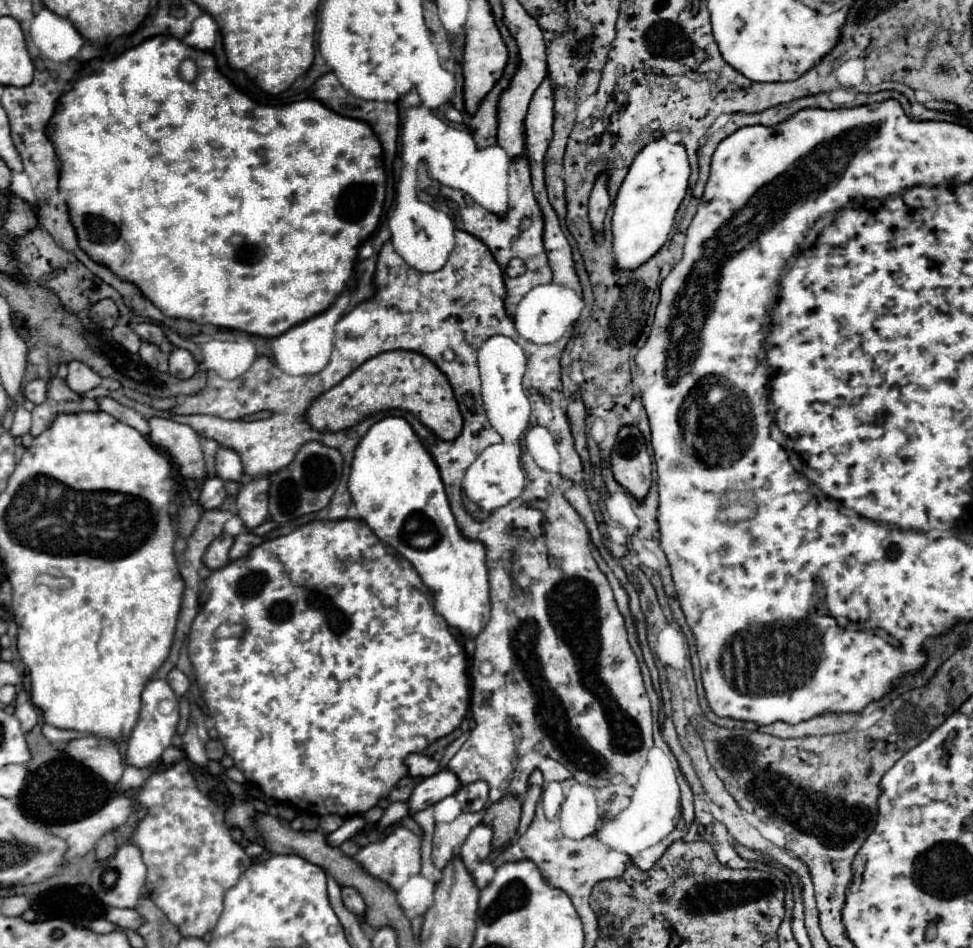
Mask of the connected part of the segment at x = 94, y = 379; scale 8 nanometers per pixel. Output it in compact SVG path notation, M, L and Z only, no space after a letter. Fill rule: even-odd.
M71 361L69 363L69 375L67 375L67 383L75 393L87 393L95 387L101 385L101 377L95 375L95 371L91 367L87 367L83 361Z

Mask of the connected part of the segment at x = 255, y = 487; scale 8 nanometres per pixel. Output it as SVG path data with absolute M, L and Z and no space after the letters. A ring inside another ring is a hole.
M261 475L247 481L237 493L237 515L243 519L247 529L255 529L257 525L269 519L267 487L269 487L269 477Z

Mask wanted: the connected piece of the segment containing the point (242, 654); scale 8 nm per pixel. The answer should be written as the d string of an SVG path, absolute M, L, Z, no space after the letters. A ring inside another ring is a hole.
M339 519L339 521L315 521L315 523L307 523L305 527L299 527L295 529L293 533L289 535L283 535L283 537L277 537L277 539L271 539L271 541L265 541L261 543L259 547L253 547L245 557L237 559L237 561L231 561L229 565L225 565L223 569L217 569L213 571L207 581L205 581L205 593L201 595L201 609L205 613L213 613L213 621L193 621L191 625L191 633L189 633L189 659L197 671L197 687L201 691L201 697L203 701L207 703L207 709L209 709L209 715L215 719L215 729L219 731L219 739L221 743L225 745L225 751L227 755L235 761L235 767L245 775L245 779L249 783L255 783L261 787L261 791L269 797L273 797L280 802L293 803L301 809L307 809L307 811L319 811L319 815L339 815L339 817L351 817L351 815L363 815L367 813L369 809L373 809L381 799L387 799L387 795L391 793L391 789L403 779L407 777L407 765L405 765L405 759L407 755L411 753L423 753L431 743L435 743L437 739L453 733L461 721L467 717L469 713L469 705L471 705L471 679L469 679L469 671L467 671L467 655L465 655L465 649L463 645L449 633L449 625L447 621L435 613L433 609L433 595L429 593L429 589L421 583L419 575L409 569L403 559L387 545L383 545L375 535L373 531L361 521L361 519ZM221 623L233 623L233 625L243 625L245 627L245 633L243 637L239 637L237 641L237 647L235 649L215 649L213 643L215 643L215 631Z

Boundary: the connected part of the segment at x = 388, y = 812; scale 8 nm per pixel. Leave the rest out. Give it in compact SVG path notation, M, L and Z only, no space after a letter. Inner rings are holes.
M391 803L391 805L385 809L385 815L381 817L381 820L378 823L379 834L390 825L395 825L395 823L405 819L405 817L409 817L407 805L405 805L405 803Z

